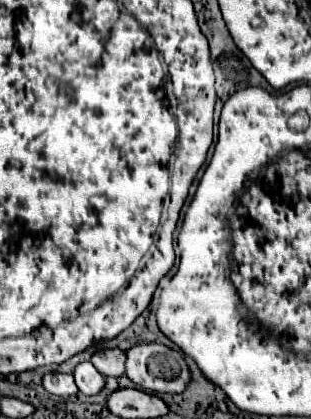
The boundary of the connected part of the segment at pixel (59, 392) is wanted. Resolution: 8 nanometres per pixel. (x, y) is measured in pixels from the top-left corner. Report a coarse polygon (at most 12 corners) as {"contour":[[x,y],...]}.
{"contour":[[45,374],[47,392],[69,398],[77,394],[71,374]]}

